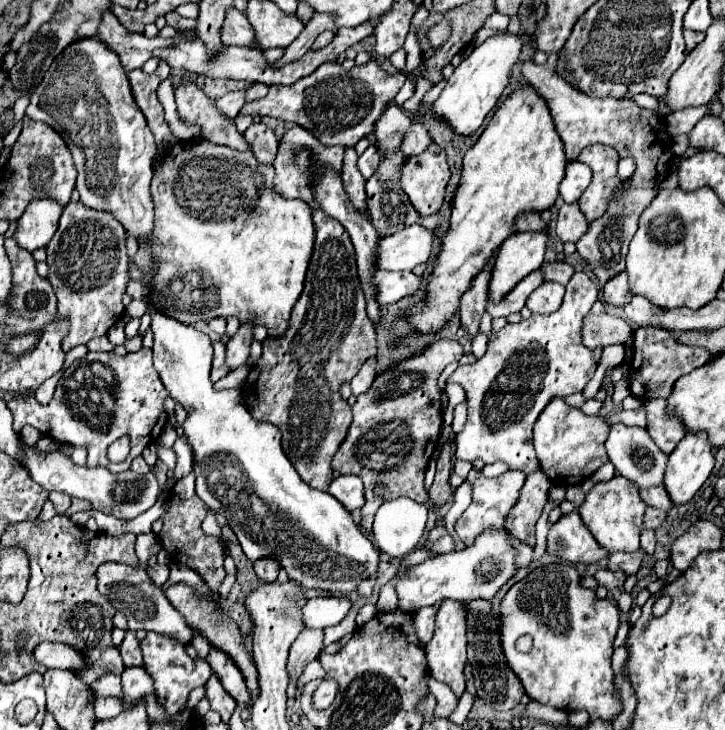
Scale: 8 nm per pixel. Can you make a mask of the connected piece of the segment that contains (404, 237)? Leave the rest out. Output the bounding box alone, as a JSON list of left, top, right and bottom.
[380,222,434,270]

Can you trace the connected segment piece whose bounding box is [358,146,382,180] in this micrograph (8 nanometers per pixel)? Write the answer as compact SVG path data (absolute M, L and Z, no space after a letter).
M368 146L368 148L364 150L364 154L358 158L358 168L360 168L360 172L362 172L362 176L364 176L366 180L374 174L374 168L378 166L380 158L382 158L382 156L376 152L376 146Z

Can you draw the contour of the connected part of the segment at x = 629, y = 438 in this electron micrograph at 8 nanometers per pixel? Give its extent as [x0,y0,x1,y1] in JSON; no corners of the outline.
[606,424,668,488]

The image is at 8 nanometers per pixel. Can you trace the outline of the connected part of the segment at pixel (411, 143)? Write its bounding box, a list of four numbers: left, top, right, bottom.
[402,122,432,156]

